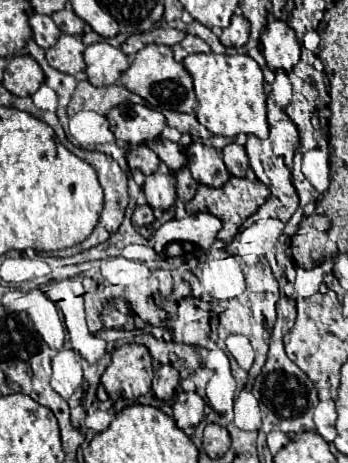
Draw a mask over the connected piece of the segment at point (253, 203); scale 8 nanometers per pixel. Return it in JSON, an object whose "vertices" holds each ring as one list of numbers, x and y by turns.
{"vertices":[[231,176,229,182,223,188,209,188,209,186,199,186,197,194,193,196,191,202,185,204,187,214,195,214,195,212,209,212,213,216,217,216,223,222,223,228,219,230,219,240,223,240,225,244,229,244,233,240,233,236,237,234,239,226,269,198,269,188,259,182,259,180,247,180,247,178,237,178]]}

